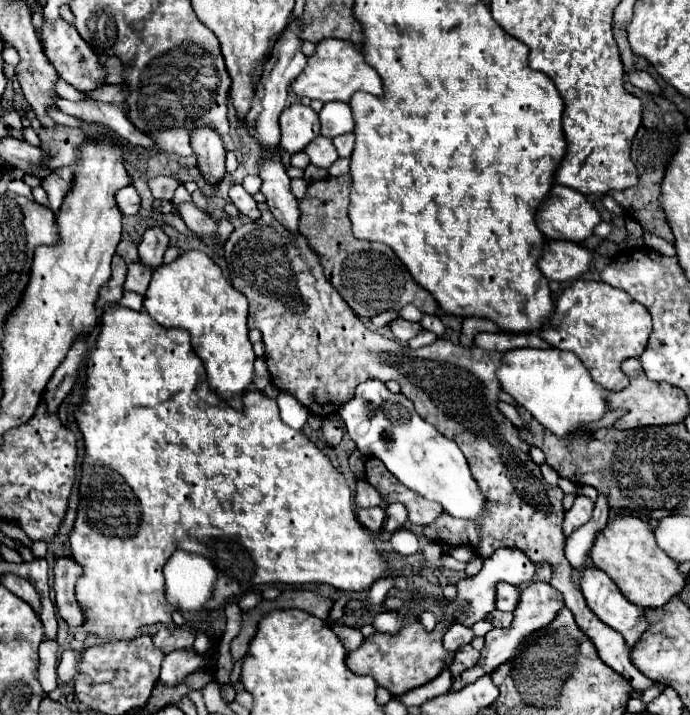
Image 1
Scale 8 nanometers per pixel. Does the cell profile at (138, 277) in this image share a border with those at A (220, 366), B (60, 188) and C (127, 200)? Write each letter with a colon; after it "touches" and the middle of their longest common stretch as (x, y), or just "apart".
A: touches (149, 283)
B: apart
C: apart

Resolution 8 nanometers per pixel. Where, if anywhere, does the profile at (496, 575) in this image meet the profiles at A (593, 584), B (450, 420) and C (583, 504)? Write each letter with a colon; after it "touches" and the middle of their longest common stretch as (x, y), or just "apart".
A: apart
B: touches (512, 547)
C: apart

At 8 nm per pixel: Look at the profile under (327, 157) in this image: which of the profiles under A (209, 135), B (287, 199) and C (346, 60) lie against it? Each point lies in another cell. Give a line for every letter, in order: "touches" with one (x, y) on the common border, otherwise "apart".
A: apart
B: apart
C: apart

